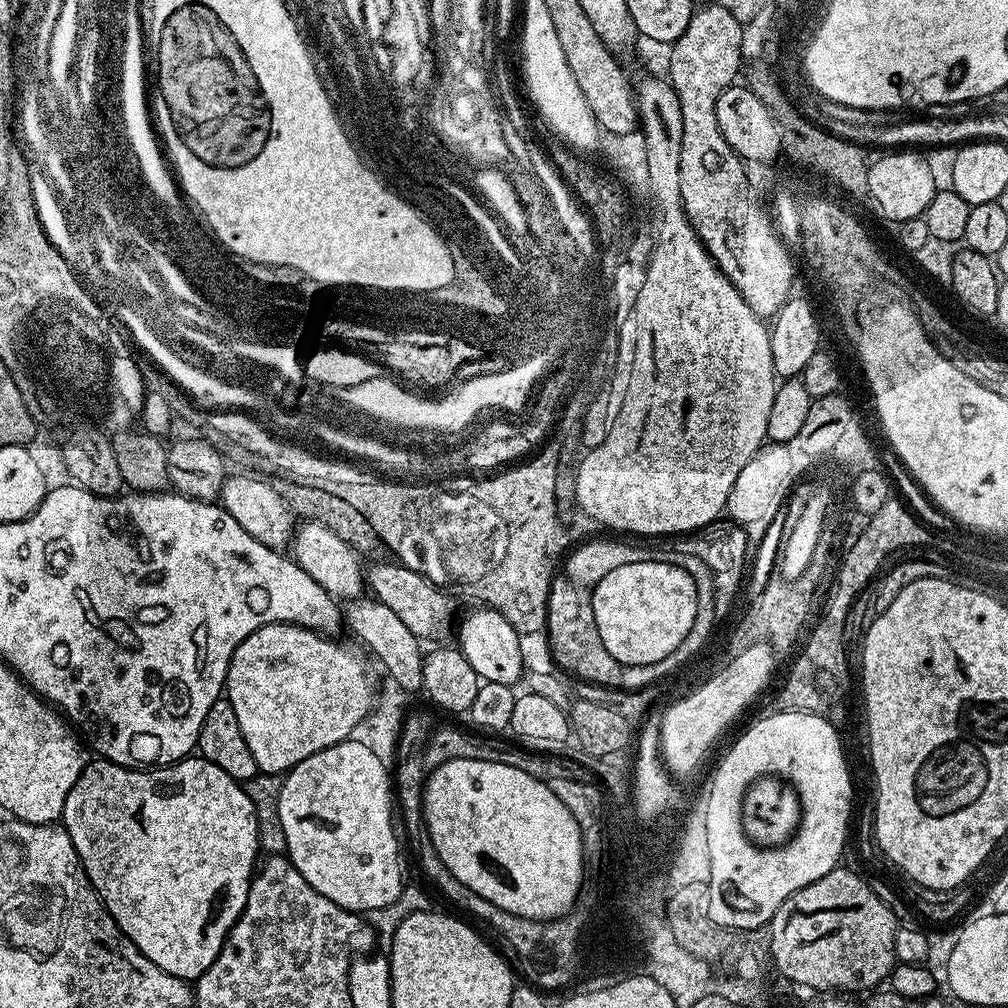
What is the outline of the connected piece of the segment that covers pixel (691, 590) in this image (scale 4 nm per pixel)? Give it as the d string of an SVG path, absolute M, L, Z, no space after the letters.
M661 560L630 562L630 566L618 566L617 569L603 573L600 581L591 589L590 603L603 646L618 664L630 667L660 666L663 660L665 663L672 657L674 650L678 650L682 638L690 634L690 626L694 626L694 618L698 614L698 594L694 578L690 578L685 568Z

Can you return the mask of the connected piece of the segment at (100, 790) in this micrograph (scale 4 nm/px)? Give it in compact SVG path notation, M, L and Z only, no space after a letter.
M196 754L178 760L175 764L157 767L155 770L137 770L132 766L114 764L110 760L96 758L85 766L78 782L74 782L70 794L66 794L62 826L70 834L76 852L80 855L80 864L84 868L84 873L88 875L88 883L96 888L100 901L107 906L108 913L119 924L126 938L130 938L130 942L134 942L134 946L138 946L138 950L142 950L142 954L146 954L146 958L150 958L154 966L162 966L166 974L174 974L189 982L199 980L202 973L210 970L214 958L218 958L222 950L224 939L232 931L240 915L244 913L254 869L257 867L256 854L261 851L254 802L247 796L247 790L241 781L230 778L226 770L214 766L214 762Z

